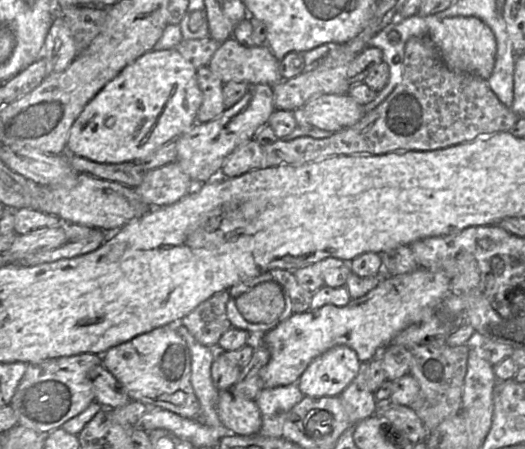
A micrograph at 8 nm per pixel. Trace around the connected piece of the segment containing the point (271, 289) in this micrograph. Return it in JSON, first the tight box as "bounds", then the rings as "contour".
{"bounds":[235,281,285,325],"contour":[[[265,281],[235,298],[235,304],[247,322],[275,325],[285,308],[283,289],[275,281]]]}

